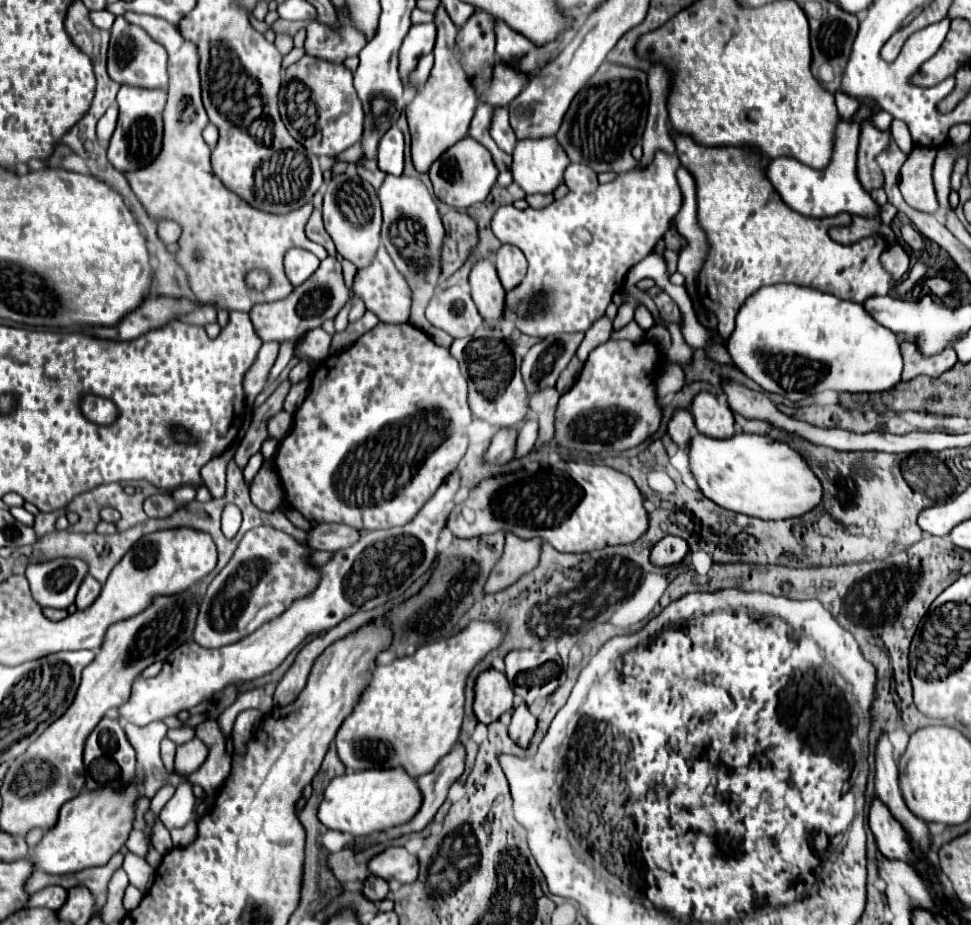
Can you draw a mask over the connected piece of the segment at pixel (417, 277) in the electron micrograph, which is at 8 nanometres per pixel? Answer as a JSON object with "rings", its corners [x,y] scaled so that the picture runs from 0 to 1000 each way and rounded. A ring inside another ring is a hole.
{"rings":[[[399,189],[388,209],[394,224],[394,265],[405,284],[417,297],[419,306],[423,306],[423,315],[427,319],[427,332],[423,332],[421,349],[434,358],[442,358],[444,349],[438,343],[438,332],[452,304],[452,263],[456,263],[458,254],[448,215],[432,191],[419,189]]]}

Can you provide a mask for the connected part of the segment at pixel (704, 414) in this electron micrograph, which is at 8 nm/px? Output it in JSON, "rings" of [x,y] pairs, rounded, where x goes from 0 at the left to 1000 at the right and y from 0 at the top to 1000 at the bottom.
{"rings":[[[722,423],[720,427],[716,427],[712,438],[712,449],[720,468],[732,470],[736,475],[747,475],[757,468],[755,444],[751,442],[749,436],[743,436],[730,423]]]}

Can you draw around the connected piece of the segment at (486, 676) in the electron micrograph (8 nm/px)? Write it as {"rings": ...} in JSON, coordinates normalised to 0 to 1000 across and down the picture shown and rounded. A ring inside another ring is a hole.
{"rings":[[[510,723],[497,725],[489,741],[487,769],[499,784],[512,779],[518,771],[528,766],[528,745],[522,732]]]}

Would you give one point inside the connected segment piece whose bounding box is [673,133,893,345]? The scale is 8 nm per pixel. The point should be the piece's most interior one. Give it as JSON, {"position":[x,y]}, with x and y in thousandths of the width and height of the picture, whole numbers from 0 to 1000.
{"position":[779,259]}

